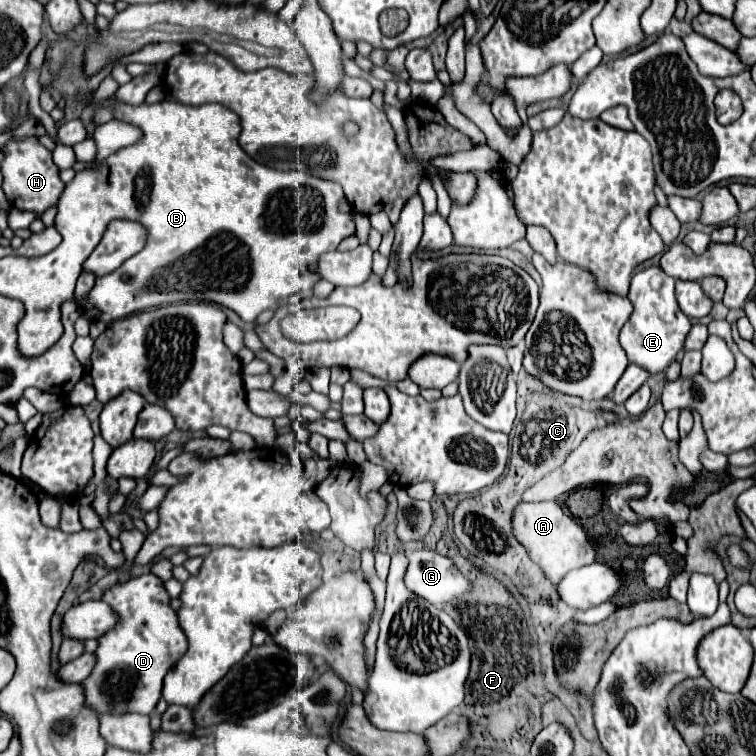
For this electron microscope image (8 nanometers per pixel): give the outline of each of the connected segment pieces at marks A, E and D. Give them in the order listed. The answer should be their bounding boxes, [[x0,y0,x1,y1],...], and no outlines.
[[512,502,596,584],[620,266,690,374],[82,574,188,716]]

